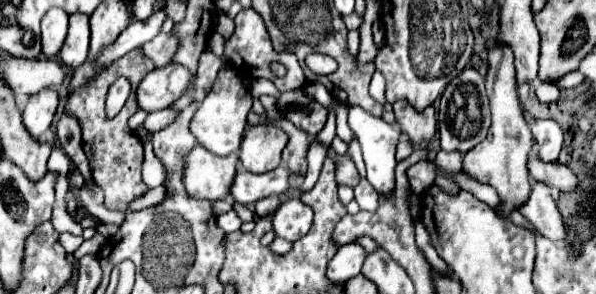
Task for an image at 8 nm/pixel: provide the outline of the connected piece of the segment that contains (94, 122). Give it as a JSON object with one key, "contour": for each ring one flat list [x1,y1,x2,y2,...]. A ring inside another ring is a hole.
{"contour":[[133,49,131,53,127,53,125,57,117,59,111,67,103,69,103,73,99,73,99,77,81,87,75,89,75,93,71,93,69,101,67,101,67,111,71,115,75,115,81,123,83,129,83,151,91,163,91,173,93,173,93,181,103,187,105,191,105,207,107,209,115,209,115,211,129,211,131,201,135,201,137,197,147,193,147,185,141,179,141,165,143,165,143,143,141,139,129,129,129,117,135,115,139,111,139,103,137,103,137,85,143,81,143,77,147,73,151,73,151,69,155,67,155,63,143,55,141,49],[125,75,131,81,131,97,125,103,125,107,121,109,119,115,115,117,107,117,105,115,105,97,107,97,107,89,111,85,111,79,117,79]]}

